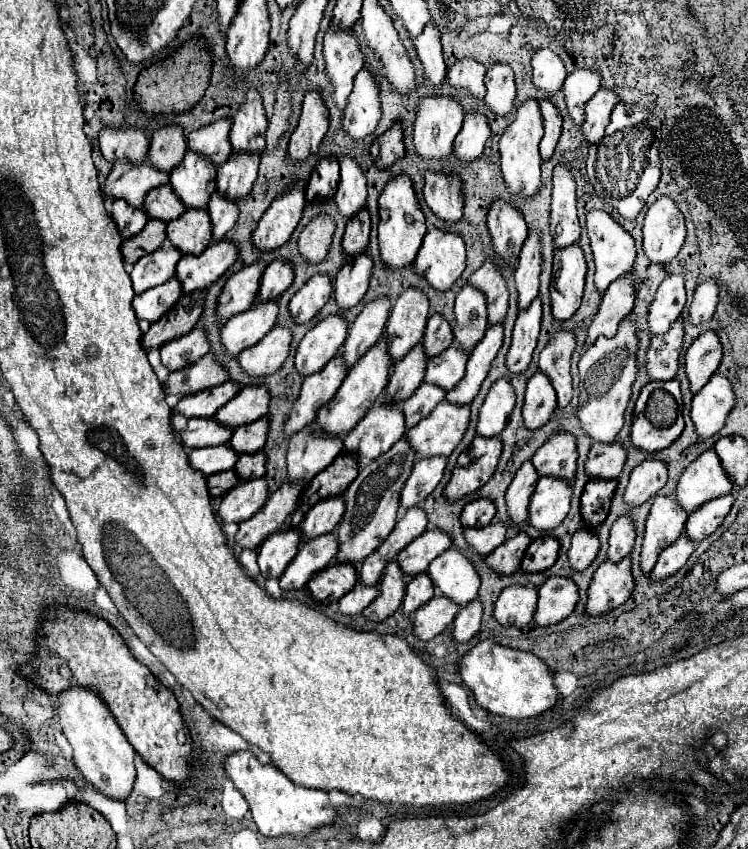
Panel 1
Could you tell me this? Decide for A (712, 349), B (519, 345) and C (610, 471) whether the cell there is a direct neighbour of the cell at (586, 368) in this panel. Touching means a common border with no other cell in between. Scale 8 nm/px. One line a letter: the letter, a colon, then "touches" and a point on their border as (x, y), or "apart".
A: apart
B: apart
C: touches (605, 441)

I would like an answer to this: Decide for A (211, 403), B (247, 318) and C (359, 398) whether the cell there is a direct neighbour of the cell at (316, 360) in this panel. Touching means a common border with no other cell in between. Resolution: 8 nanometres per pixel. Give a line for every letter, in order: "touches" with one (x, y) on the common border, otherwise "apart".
A: apart
B: apart
C: apart

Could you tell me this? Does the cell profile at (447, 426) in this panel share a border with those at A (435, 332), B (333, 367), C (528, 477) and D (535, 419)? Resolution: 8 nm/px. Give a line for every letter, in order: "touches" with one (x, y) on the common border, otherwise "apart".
A: apart
B: apart
C: apart
D: apart

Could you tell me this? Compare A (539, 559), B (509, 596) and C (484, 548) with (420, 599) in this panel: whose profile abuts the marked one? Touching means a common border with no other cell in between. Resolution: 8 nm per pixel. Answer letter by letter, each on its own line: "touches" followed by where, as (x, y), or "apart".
A: apart
B: apart
C: apart

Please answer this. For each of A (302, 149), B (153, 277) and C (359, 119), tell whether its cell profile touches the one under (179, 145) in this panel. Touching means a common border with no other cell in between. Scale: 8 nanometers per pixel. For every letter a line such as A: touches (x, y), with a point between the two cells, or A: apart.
A: apart
B: apart
C: apart

